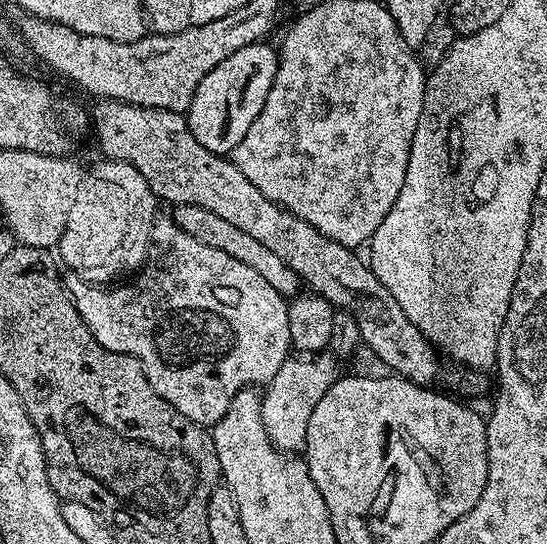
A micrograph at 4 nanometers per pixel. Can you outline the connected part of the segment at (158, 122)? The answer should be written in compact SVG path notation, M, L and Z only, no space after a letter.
M111 98L96 101L94 104L95 107L90 107L89 118L93 123L93 132L95 128L95 138L99 141L100 155L104 159L125 161L133 168L137 168L137 172L148 181L155 197L164 203L167 201L180 206L205 208L209 212L214 212L216 216L221 216L221 220L229 220L233 228L241 228L245 236L253 236L253 240L265 244L265 248L269 248L273 256L277 256L285 264L289 264L293 272L297 272L300 283L310 293L320 294L322 298L329 300L332 306L351 314L353 320L357 320L362 345L368 346L391 369L388 371L394 372L398 377L407 378L419 386L431 388L436 385L435 381L443 374L443 366L439 363L440 351L436 350L429 339L411 323L406 310L403 310L399 301L381 285L370 265L355 255L358 253L352 247L337 244L337 240L317 232L317 228L313 228L293 212L269 200L269 196L265 196L261 188L245 180L241 168L237 168L230 157L209 152L209 148L201 148L201 144L193 140L193 132L189 132L187 119L183 114L172 110L130 106L124 102L115 102Z

